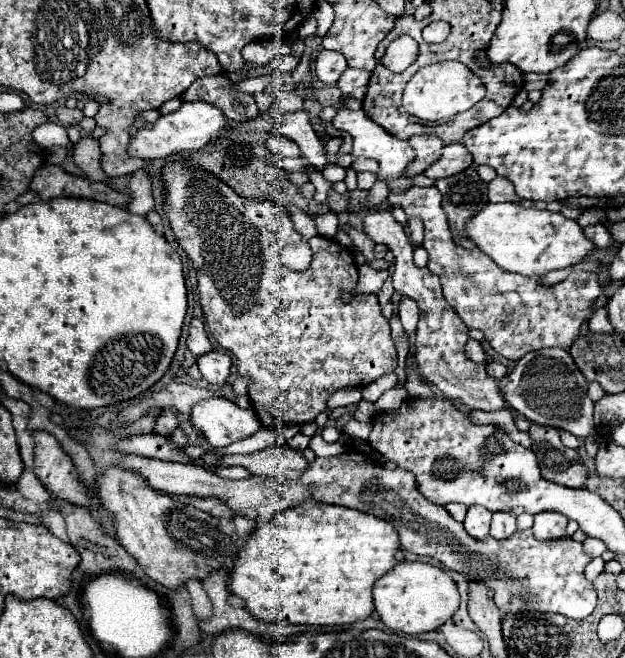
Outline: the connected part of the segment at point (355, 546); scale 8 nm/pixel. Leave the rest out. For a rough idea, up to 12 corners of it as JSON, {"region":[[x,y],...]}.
{"region":[[302,502],[258,524],[230,594],[264,622],[342,626],[396,566],[382,518]]}

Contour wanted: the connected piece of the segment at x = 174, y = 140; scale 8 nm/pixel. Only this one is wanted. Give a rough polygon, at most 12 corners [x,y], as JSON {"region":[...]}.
{"region":[[182,102],[152,130],[138,130],[130,156],[192,154],[226,128],[208,102]]}

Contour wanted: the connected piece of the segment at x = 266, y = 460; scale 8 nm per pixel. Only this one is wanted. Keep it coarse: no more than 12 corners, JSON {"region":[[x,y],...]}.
{"region":[[288,444],[246,456],[224,456],[216,468],[244,466],[252,474],[294,480],[304,456]]}

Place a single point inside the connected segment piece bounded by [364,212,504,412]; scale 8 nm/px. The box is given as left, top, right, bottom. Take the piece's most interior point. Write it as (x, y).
(441, 335)

